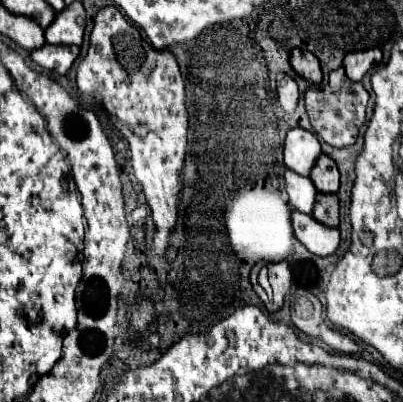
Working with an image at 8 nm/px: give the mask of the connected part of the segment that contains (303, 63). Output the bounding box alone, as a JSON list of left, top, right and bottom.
[290,49,322,83]

